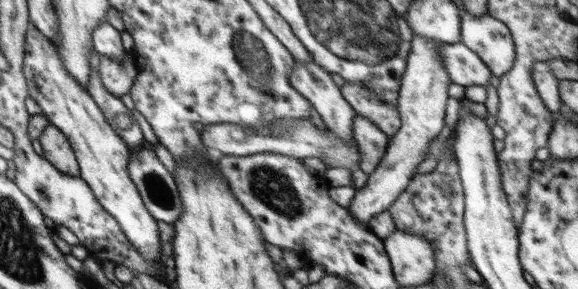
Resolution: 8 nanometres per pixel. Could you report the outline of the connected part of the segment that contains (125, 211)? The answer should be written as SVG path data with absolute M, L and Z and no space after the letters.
M32 24L26 31L22 70L29 95L41 106L50 123L58 127L71 144L80 167L81 179L87 182L101 207L117 220L126 239L141 257L145 257L149 263L158 263L162 259L160 229L129 175L129 147L114 132L87 89L69 75L53 42Z

